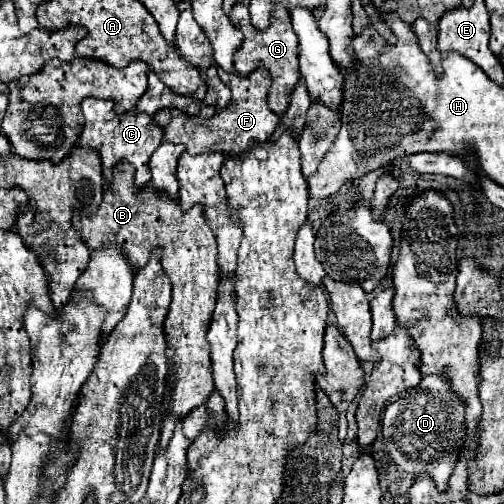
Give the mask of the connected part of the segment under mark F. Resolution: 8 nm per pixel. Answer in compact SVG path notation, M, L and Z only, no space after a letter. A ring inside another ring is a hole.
M218 68L218 72L220 72L220 80L232 90L230 104L218 114L210 118L200 118L200 116L190 118L186 114L178 114L176 110L162 110L162 114L154 114L156 124L166 130L164 140L184 144L188 154L204 154L210 150L212 152L232 152L232 154L242 152L250 148L254 142L266 142L280 122L280 118L266 104L266 96L270 88L270 74L266 72L266 68L258 68L246 76L226 72L222 68Z

